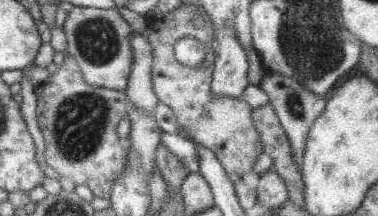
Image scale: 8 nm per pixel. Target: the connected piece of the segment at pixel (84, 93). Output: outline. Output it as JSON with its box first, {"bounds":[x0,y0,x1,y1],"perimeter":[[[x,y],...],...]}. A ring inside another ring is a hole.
{"bounds":[34,54,127,200],"perimeter":[[[68,54],[58,66],[58,70],[50,75],[44,83],[38,84],[34,88],[37,99],[36,118],[44,139],[42,158],[46,165],[58,176],[67,177],[75,186],[85,186],[93,196],[109,200],[112,182],[118,180],[127,163],[127,150],[119,146],[116,135],[117,124],[127,113],[125,93],[115,89],[96,87],[85,82],[77,61]]]}

